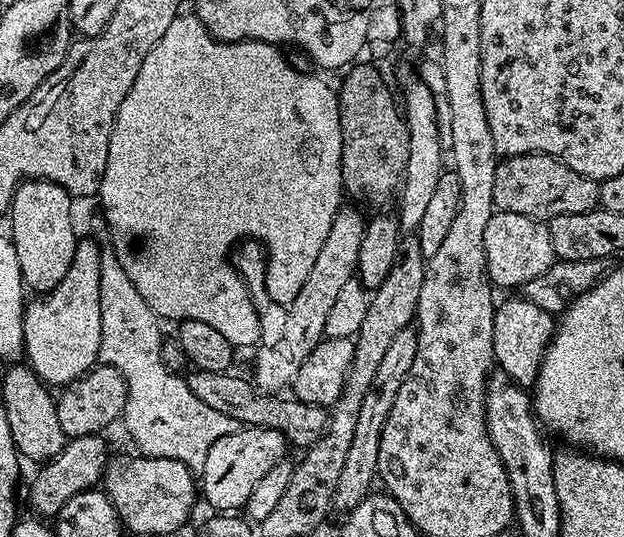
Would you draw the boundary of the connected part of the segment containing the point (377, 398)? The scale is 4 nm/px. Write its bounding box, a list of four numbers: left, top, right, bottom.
[335,327,418,511]

